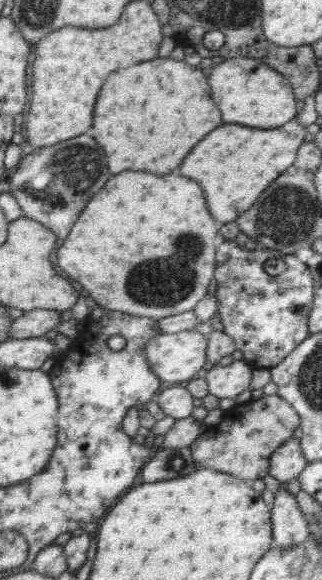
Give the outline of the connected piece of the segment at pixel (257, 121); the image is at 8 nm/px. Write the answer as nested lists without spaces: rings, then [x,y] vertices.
[[[226,59],[210,73],[212,101],[222,111],[228,123],[240,123],[249,128],[277,128],[294,119],[297,100],[293,85],[277,70],[254,59]]]

